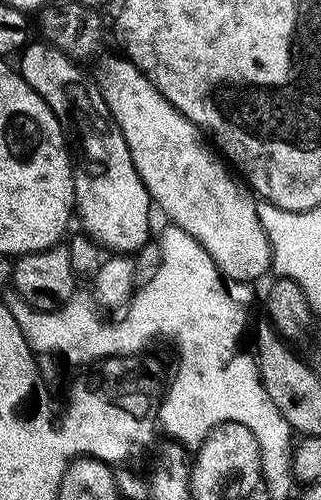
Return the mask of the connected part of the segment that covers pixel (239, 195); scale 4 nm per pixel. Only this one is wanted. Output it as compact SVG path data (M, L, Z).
M119 54L106 56L93 79L129 146L133 166L141 174L154 207L196 240L228 281L247 286L250 280L270 273L271 243L261 226L256 197L217 158L202 131L163 97L136 64Z

